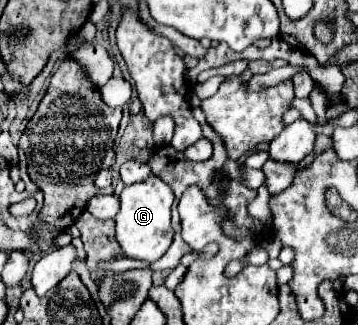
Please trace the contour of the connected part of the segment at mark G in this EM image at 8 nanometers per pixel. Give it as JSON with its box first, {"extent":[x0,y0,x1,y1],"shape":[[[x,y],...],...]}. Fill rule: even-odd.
{"extent":[113,176,175,262],"shape":[[[149,176],[143,182],[123,188],[123,192],[119,194],[121,208],[113,220],[115,220],[115,240],[125,258],[155,262],[167,252],[173,240],[173,228],[171,228],[173,200],[175,200],[173,190],[157,176]]]}

